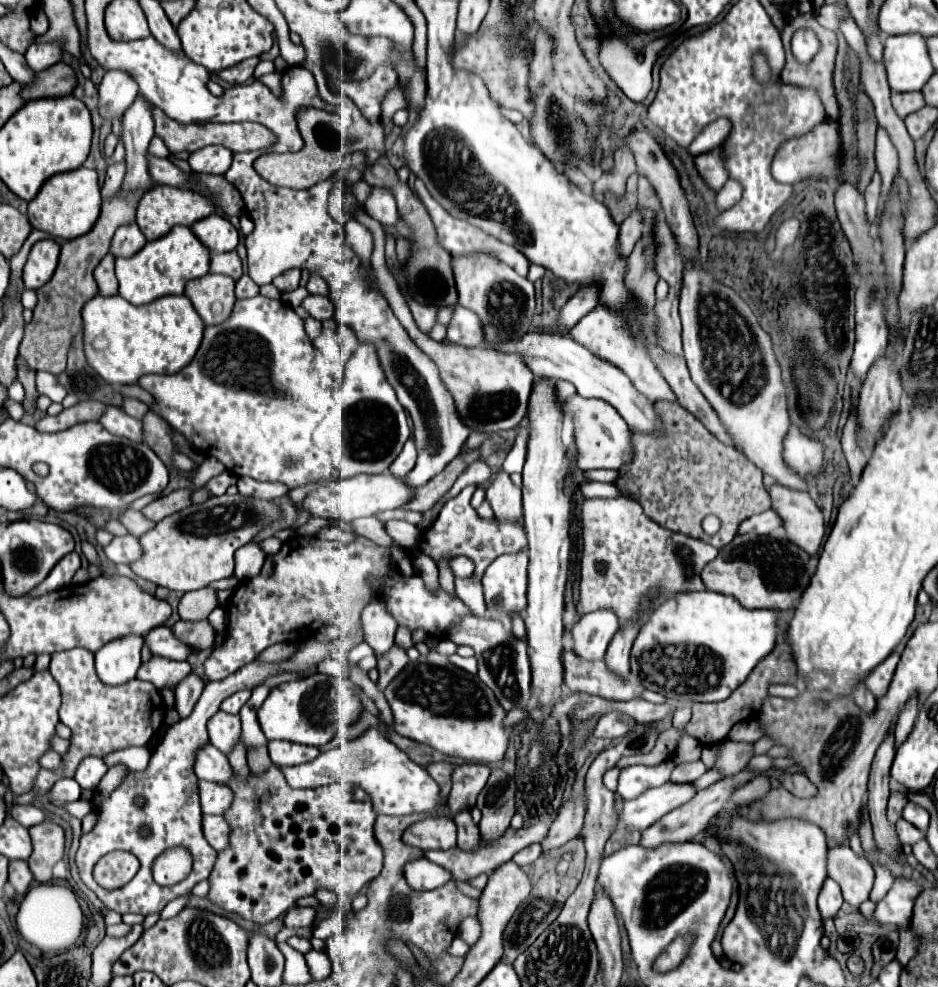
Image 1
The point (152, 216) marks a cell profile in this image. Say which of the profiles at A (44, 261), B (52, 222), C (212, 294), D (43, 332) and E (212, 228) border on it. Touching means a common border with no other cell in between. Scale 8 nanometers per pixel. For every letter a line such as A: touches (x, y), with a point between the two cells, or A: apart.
A: apart
B: apart
C: apart
D: touches (136, 209)
E: touches (202, 219)

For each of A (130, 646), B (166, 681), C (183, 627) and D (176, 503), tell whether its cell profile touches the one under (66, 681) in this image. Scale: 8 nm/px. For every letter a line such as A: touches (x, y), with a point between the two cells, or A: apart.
A: touches (106, 683)
B: touches (148, 682)
C: apart
D: apart

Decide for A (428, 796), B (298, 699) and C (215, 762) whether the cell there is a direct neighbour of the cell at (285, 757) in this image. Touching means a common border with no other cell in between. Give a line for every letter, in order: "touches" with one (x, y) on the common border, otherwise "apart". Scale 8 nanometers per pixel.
A: touches (300, 763)
B: touches (293, 741)
C: apart

